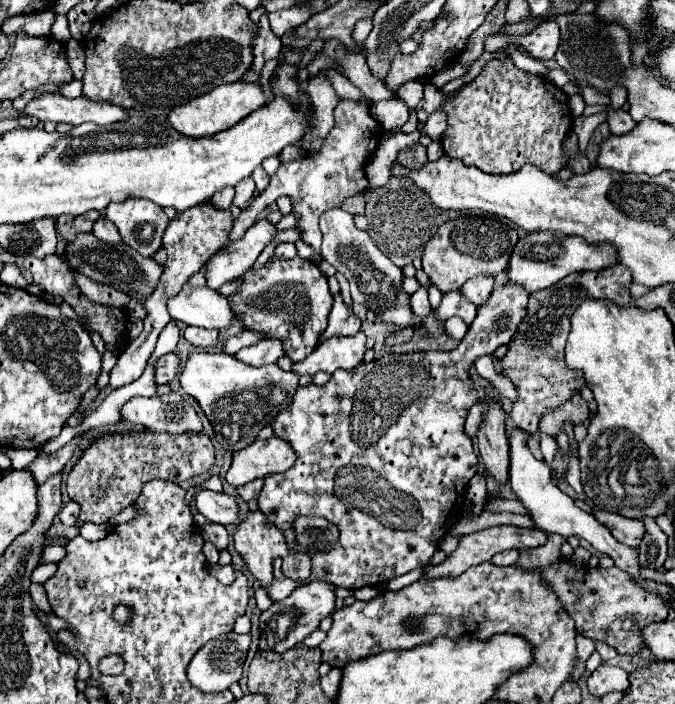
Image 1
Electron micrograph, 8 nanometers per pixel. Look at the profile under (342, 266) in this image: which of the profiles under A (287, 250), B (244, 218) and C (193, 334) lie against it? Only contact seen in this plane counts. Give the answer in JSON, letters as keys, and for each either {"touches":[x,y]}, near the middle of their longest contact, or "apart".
{"A":"apart","B":{"touches":[319,227]},"C":"apart"}

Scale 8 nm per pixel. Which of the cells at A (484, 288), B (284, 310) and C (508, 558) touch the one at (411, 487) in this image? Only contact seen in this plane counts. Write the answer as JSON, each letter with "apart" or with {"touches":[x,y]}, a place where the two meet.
{"A":{"touches":[486,298]},"B":"apart","C":"apart"}

